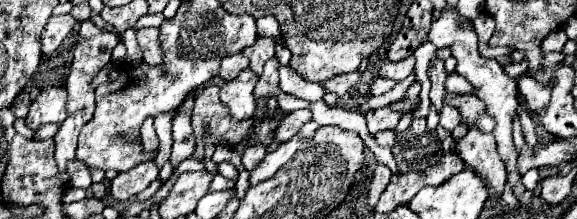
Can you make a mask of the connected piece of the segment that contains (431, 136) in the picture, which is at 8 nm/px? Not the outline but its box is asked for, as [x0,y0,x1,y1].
[392,118,444,172]

